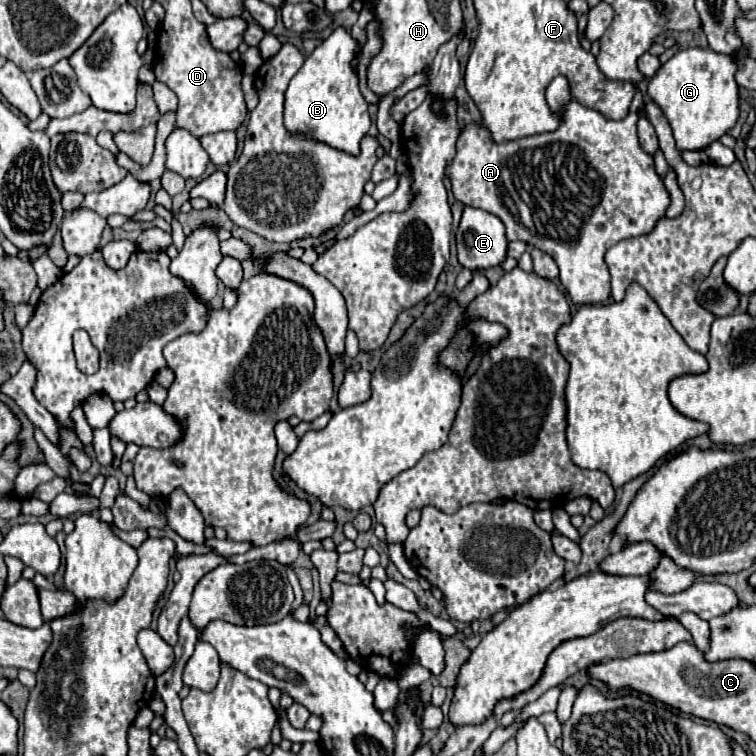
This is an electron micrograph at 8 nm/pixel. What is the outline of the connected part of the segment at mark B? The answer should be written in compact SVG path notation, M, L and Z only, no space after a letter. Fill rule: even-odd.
M339 26L325 38L305 60L301 70L291 78L285 94L285 128L289 132L305 132L307 136L325 142L337 150L357 154L359 142L369 130L367 102L359 92L353 58L359 42L351 30Z

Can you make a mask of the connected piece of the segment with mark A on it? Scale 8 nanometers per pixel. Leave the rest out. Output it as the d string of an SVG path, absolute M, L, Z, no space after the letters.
M556 76L546 88L546 100L550 108L553 110L561 110L563 112L563 122L561 126L555 130L555 132L547 132L547 134L535 134L535 136L527 136L527 138L519 138L519 140L511 140L511 142L503 142L503 144L493 144L491 142L491 136L487 132L487 128L483 126L477 126L477 124L469 124L459 140L457 140L457 154L451 162L451 166L447 168L447 176L451 178L451 184L453 184L453 194L457 200L461 200L463 204L467 206L475 206L475 208L481 208L485 212L491 212L495 214L497 218L501 218L501 222L505 224L507 228L507 240L523 240L527 242L529 246L535 246L543 252L547 252L559 266L559 280L561 284L565 286L569 298L575 302L575 304L583 304L583 302L591 302L591 304L601 304L609 298L609 270L605 268L605 252L607 248L611 248L613 244L617 244L619 240L625 240L625 238L633 238L633 236L641 236L645 232L651 232L653 230L653 224L663 218L667 206L669 206L669 194L663 186L663 180L655 174L655 166L653 166L653 158L649 154L645 154L639 146L639 140L637 140L637 121L638 114L629 112L624 120L614 121L605 118L601 113L596 110L587 108L579 104L576 100L571 98L569 84L567 79L562 76Z

